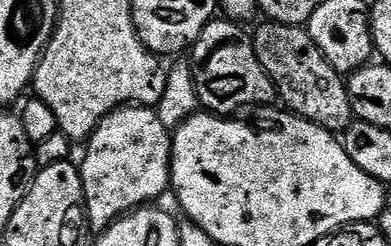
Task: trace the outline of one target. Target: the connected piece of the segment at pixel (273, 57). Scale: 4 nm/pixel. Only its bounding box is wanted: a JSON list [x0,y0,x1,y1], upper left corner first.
[252,20,354,132]

